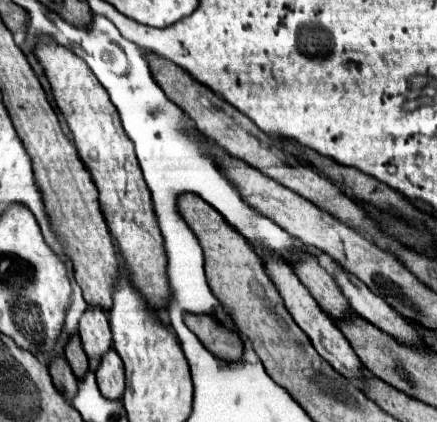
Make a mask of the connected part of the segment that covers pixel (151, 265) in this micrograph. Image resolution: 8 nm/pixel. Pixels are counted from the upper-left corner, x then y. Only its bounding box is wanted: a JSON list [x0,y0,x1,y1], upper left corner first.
[35,42,169,310]

